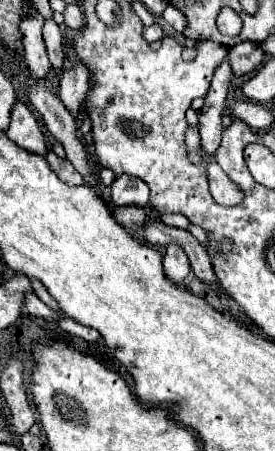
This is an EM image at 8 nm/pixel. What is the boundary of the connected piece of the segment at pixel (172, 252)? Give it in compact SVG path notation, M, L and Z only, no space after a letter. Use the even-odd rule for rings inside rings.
M172 244L166 248L164 272L166 272L166 278L170 278L170 282L178 286L186 286L186 278L190 274L190 262L180 246Z

